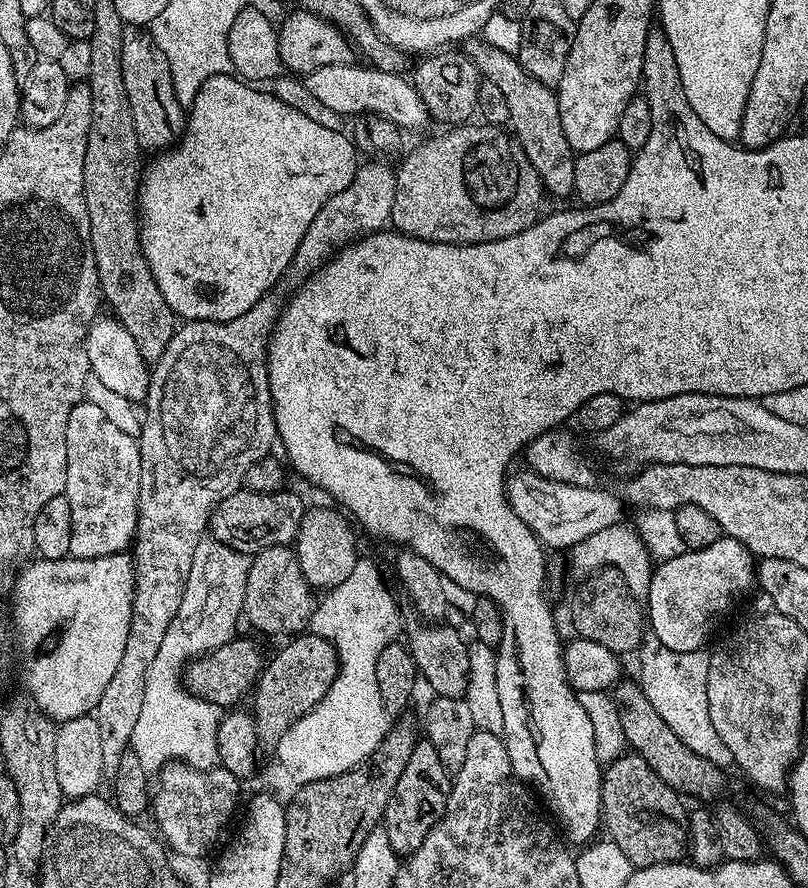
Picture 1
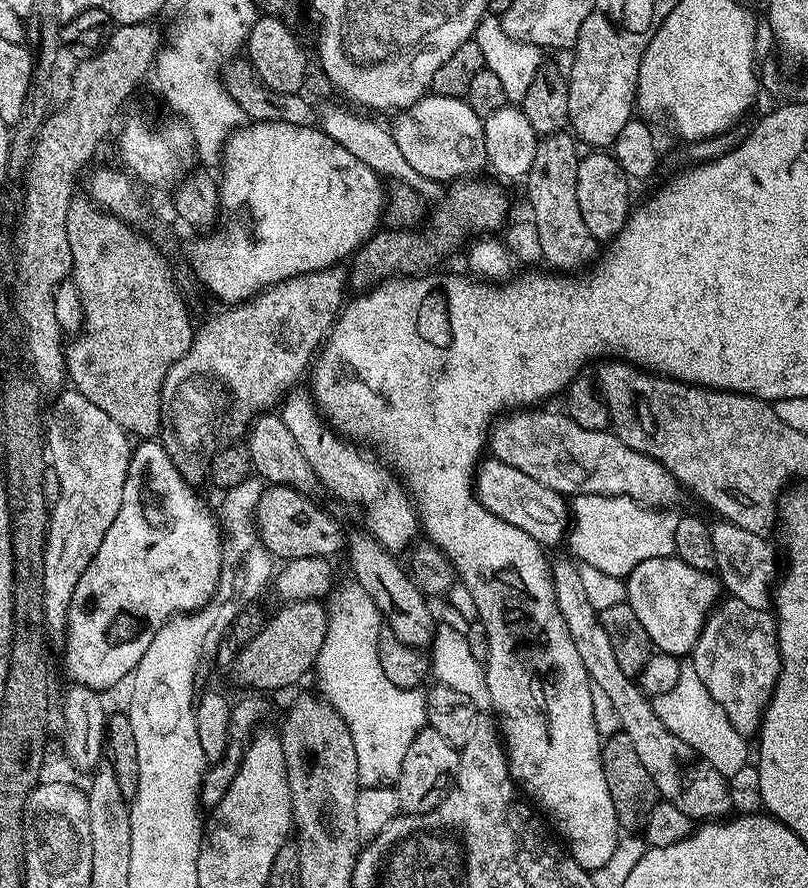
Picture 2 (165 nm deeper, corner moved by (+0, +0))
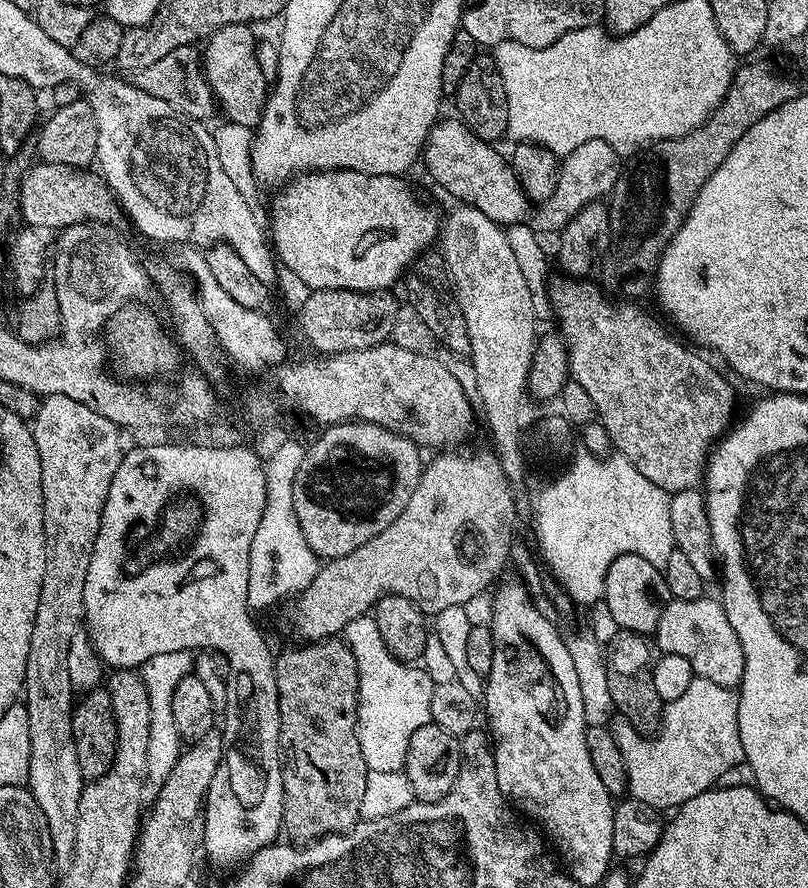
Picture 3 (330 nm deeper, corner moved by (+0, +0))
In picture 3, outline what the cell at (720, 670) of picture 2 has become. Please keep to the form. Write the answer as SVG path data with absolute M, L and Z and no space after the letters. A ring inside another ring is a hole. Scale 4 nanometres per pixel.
M705 594L697 600L669 599L662 618L658 618L654 644L661 653L669 652L686 658L699 679L718 682L718 686L736 690L744 673L742 642L738 642L738 634L734 626L730 626L723 604L713 597L711 600L710 596Z

